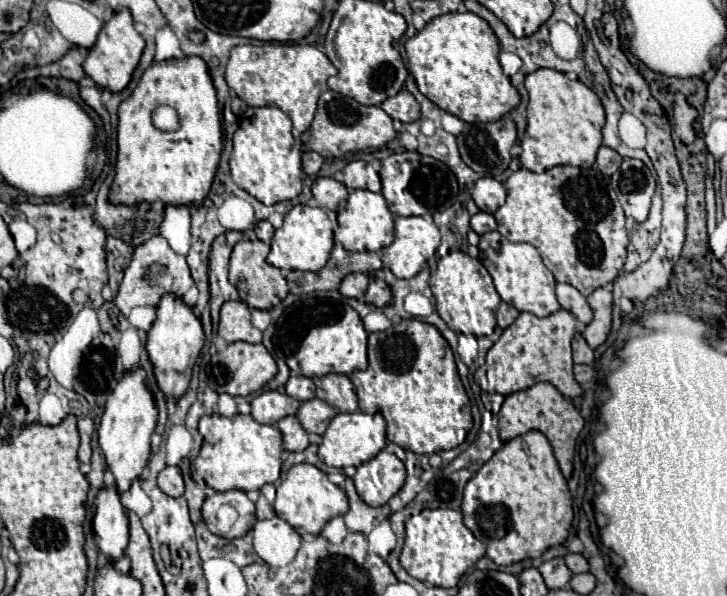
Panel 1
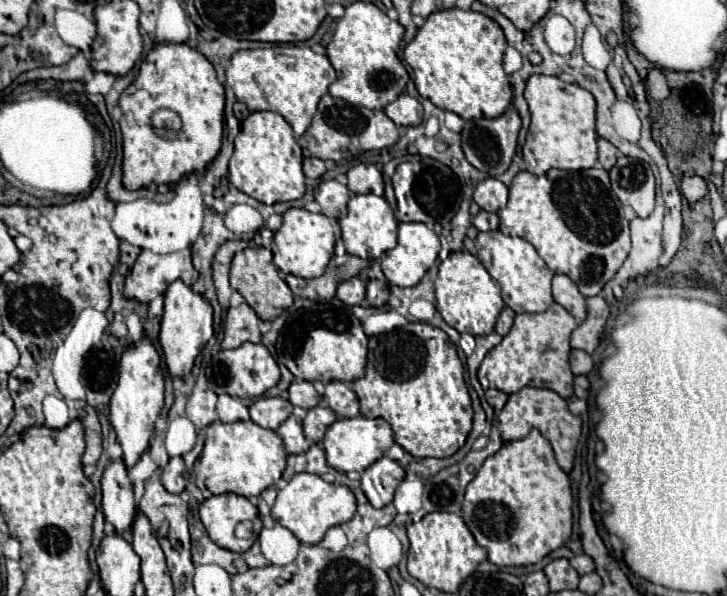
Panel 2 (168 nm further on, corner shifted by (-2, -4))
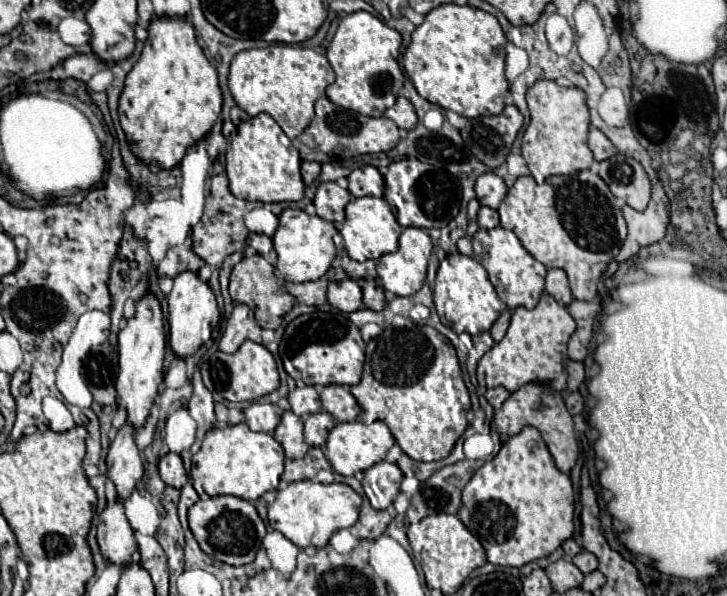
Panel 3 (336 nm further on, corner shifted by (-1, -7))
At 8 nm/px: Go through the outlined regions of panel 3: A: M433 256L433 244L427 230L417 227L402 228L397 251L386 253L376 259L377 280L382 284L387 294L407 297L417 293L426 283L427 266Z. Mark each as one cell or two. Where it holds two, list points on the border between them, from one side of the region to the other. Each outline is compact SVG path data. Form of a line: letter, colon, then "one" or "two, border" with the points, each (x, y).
A: one

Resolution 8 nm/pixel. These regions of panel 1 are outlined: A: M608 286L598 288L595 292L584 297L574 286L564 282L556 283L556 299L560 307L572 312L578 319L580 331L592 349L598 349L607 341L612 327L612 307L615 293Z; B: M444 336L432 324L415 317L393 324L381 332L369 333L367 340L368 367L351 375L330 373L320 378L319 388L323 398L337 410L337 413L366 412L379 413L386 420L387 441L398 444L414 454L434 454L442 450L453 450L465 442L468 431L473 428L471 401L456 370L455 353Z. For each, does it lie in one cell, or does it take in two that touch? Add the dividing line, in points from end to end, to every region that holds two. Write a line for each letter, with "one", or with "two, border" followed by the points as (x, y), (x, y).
A: two, border (587, 297), (586, 300), (591, 309), (592, 317), (587, 324), (582, 326)
B: two, border (349, 375), (349, 380), (357, 397), (359, 410)

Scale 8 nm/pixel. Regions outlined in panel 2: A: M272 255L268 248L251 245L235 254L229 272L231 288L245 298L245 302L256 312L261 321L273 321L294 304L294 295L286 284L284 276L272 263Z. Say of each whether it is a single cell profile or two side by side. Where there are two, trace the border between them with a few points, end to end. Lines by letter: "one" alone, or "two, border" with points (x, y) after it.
A: one

